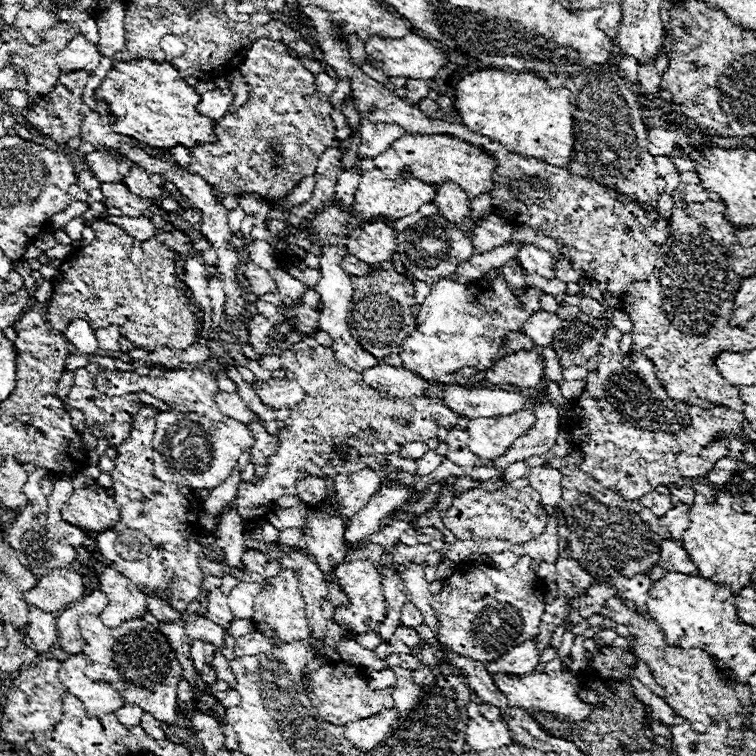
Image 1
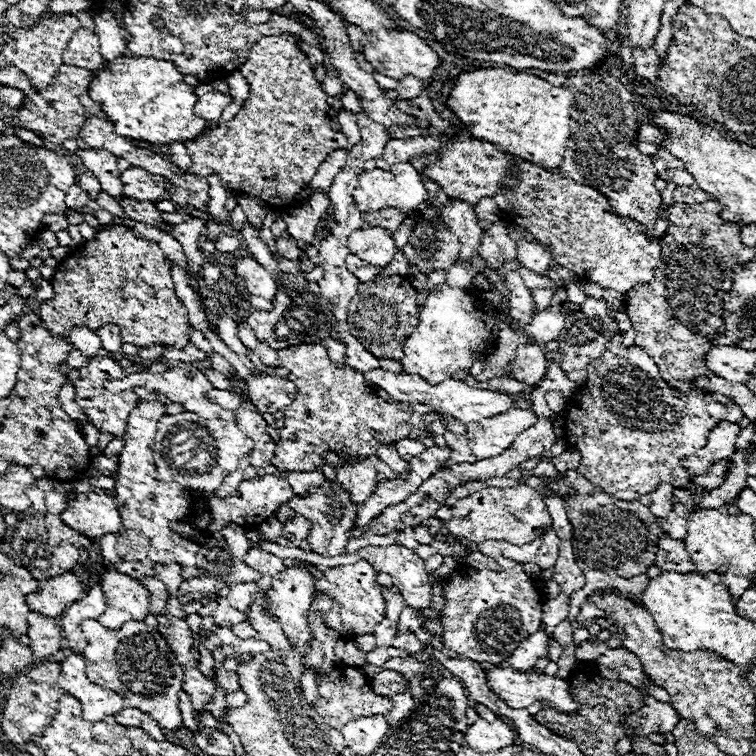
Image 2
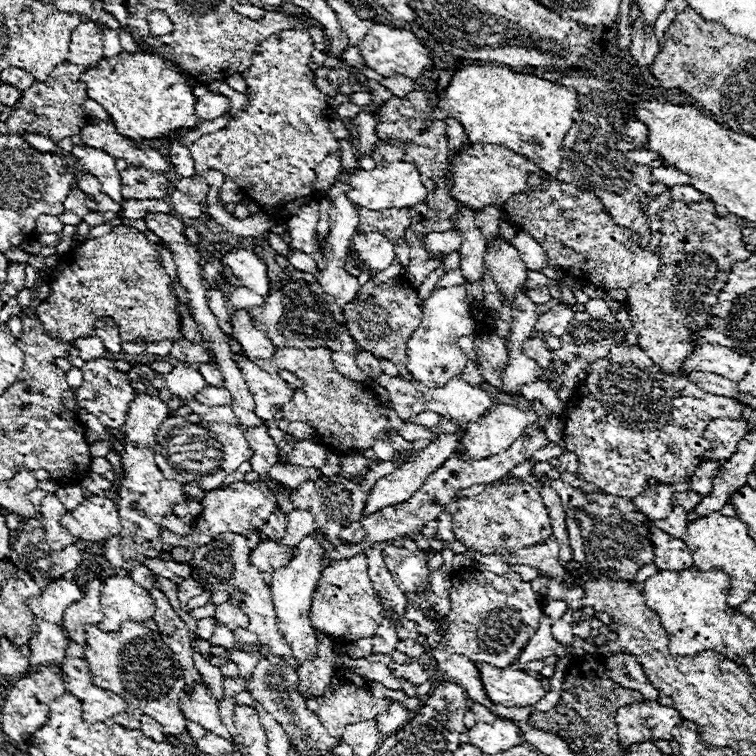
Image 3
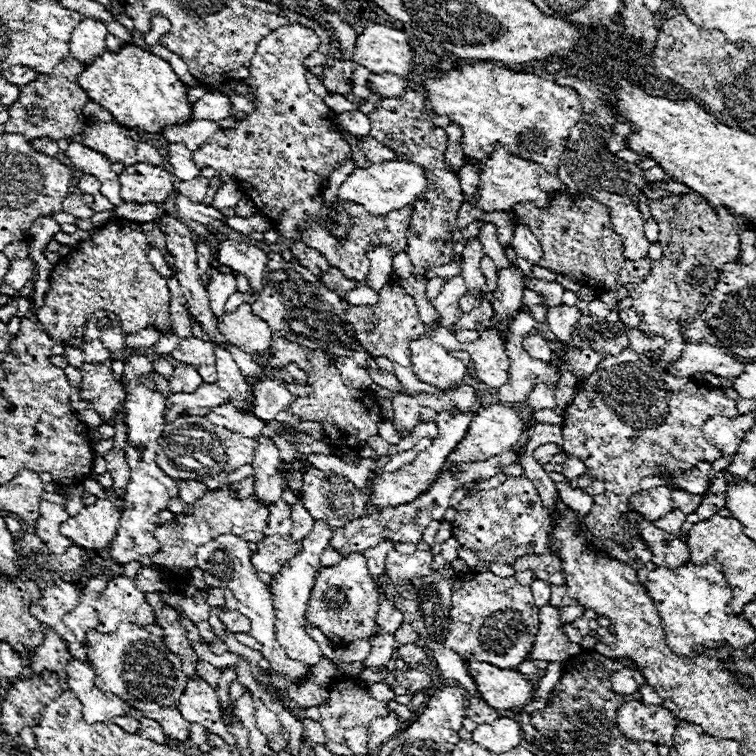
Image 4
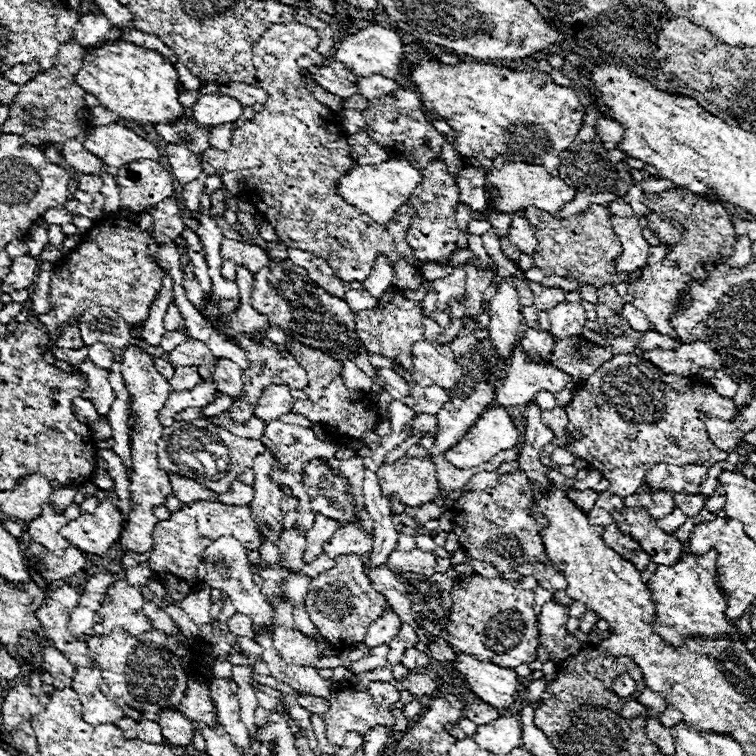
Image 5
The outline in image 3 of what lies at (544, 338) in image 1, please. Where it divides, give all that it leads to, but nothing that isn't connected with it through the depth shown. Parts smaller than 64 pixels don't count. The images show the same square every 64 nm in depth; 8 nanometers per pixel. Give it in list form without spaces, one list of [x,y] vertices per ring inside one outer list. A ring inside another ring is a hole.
[[[556,304],[554,308],[550,308],[542,316],[538,316],[534,332],[536,332],[536,336],[550,334],[550,336],[558,336],[560,338],[566,332],[566,326],[572,320],[572,316],[574,316],[574,310],[566,308],[564,304]]]

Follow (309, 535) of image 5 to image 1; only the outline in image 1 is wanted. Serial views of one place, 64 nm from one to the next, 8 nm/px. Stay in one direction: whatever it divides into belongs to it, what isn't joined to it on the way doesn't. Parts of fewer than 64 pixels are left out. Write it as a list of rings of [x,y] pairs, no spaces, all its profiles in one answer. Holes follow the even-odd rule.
[[[282,570],[274,578],[266,580],[266,588],[260,590],[254,596],[254,614],[252,614],[252,624],[256,630],[262,632],[266,638],[278,638],[286,644],[290,642],[300,642],[310,636],[310,626],[306,620],[306,602],[300,592],[300,582],[296,572],[292,570]]]

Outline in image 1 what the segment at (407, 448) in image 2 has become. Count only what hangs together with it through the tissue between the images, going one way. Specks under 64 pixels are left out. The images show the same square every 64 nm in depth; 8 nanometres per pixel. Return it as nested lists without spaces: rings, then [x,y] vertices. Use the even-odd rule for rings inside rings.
[[[410,442],[406,446],[402,446],[400,456],[402,458],[410,458],[410,460],[418,460],[420,456],[424,456],[428,452],[428,446],[424,442]]]

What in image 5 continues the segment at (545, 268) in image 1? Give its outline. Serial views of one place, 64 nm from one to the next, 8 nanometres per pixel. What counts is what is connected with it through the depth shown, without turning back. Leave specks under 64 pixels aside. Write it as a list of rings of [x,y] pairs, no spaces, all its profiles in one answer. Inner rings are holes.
[[[520,212],[514,214],[510,232],[508,232],[508,240],[510,244],[514,244],[522,254],[528,256],[536,256],[536,248],[538,248],[538,240],[534,238],[532,226],[528,224],[528,220],[524,220],[524,216]]]

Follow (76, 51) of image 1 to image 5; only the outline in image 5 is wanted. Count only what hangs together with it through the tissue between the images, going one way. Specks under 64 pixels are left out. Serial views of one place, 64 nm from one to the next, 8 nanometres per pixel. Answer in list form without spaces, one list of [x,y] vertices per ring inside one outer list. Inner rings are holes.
[[[82,14],[78,24],[74,26],[74,42],[84,48],[84,52],[90,52],[92,48],[98,48],[106,42],[106,36],[110,32],[112,24],[104,14]]]

